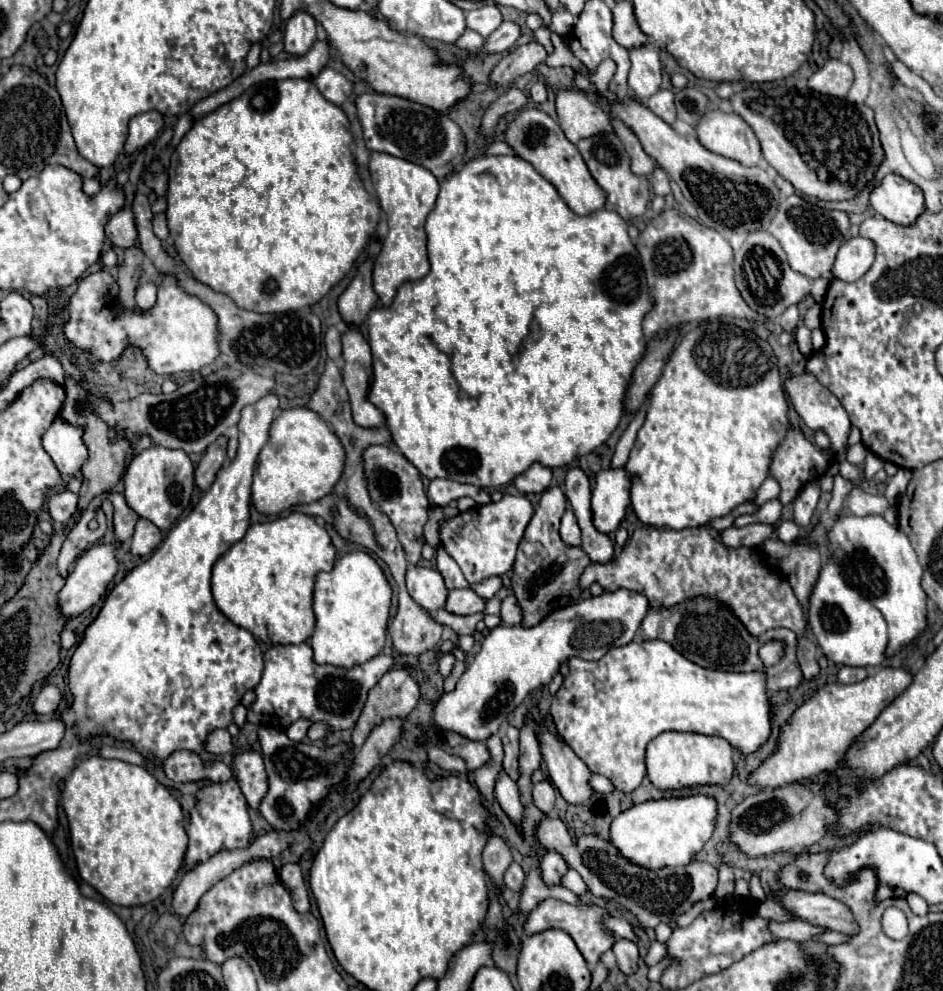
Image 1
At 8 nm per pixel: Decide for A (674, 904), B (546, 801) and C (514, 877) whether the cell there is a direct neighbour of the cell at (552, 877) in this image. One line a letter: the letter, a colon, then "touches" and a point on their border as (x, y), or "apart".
A: touches (560, 855)
B: apart
C: apart

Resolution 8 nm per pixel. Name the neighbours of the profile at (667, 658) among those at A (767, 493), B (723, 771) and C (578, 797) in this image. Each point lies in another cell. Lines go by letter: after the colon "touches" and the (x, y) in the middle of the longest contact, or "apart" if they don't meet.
A: apart
B: touches (681, 731)
C: touches (573, 751)

